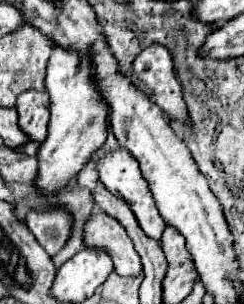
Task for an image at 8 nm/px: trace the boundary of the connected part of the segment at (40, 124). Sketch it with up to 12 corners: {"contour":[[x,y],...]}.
{"contour":[[26,91],[16,101],[18,125],[44,141],[50,121],[46,91]]}

